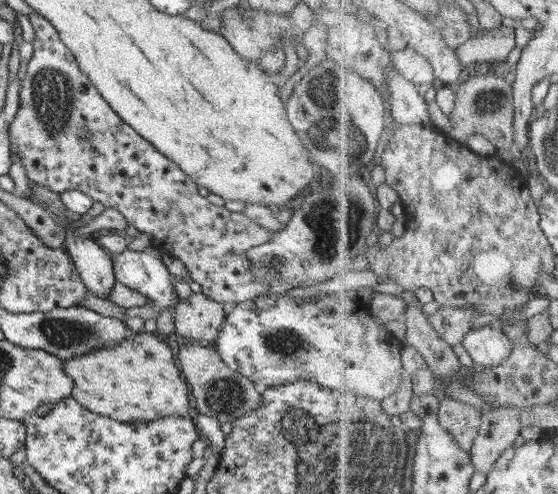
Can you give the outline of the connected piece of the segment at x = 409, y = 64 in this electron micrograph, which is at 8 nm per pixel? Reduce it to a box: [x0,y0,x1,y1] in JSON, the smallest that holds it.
[393,48,436,87]

